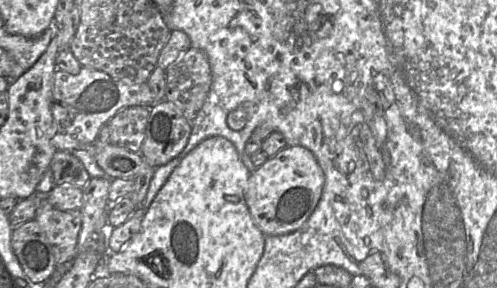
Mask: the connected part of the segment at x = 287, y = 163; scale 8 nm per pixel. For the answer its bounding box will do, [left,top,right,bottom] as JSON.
[245,145,325,236]

